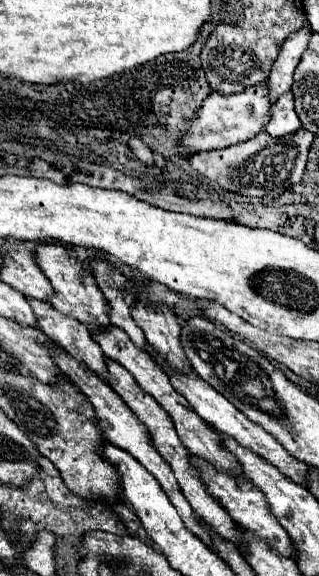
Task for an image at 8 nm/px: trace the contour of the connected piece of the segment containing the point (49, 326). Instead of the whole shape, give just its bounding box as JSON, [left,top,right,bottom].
[27,298,105,378]

